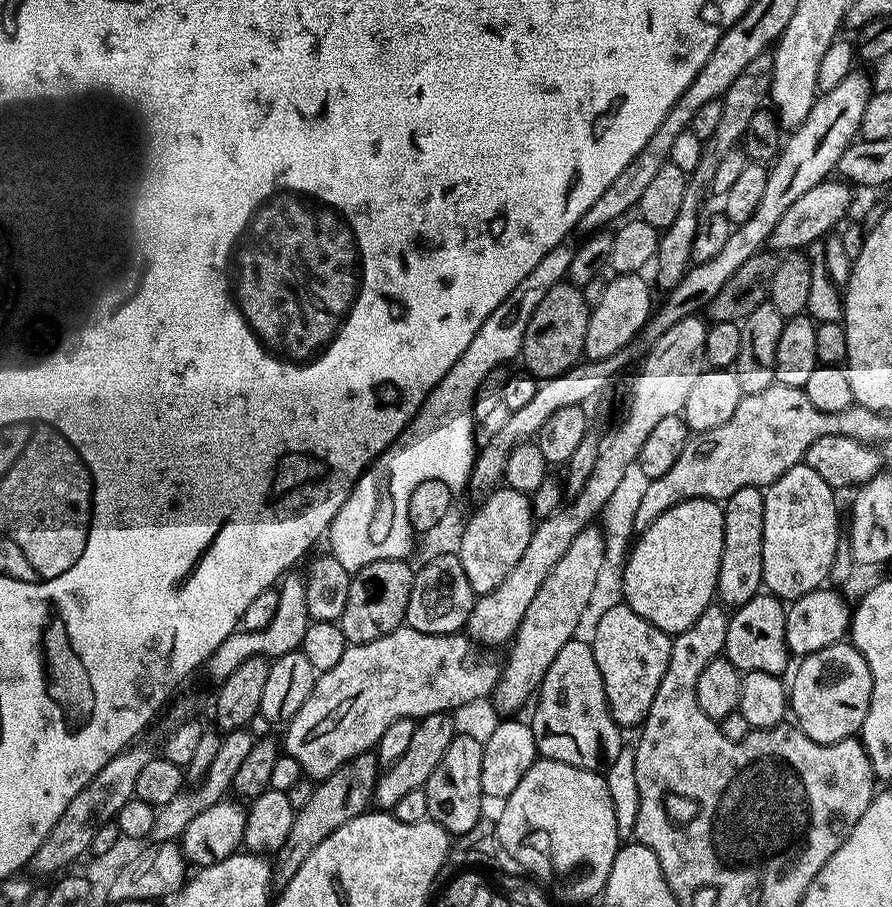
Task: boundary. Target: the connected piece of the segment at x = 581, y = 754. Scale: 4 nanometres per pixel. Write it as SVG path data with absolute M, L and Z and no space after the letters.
M580 639L566 642L566 646L558 650L558 658L550 662L538 689L536 713L530 717L530 723L537 753L543 759L604 770L614 762L614 758L618 758L622 728L608 708L602 674L598 674L598 662L594 662L591 643Z

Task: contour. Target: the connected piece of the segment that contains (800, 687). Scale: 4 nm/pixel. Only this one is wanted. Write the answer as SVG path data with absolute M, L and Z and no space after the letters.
M850 642L831 644L799 661L790 680L790 712L801 732L819 744L855 737L870 710L872 675L866 658Z

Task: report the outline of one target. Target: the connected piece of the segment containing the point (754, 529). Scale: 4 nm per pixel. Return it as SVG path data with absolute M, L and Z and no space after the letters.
M754 487L734 490L734 494L730 494L730 498L723 501L722 507L724 509L724 537L716 591L725 605L739 606L754 599L764 583L762 574L762 542L766 518L764 493L761 489Z

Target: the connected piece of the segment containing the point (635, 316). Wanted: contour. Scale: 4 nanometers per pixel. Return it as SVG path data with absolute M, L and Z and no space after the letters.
M640 274L630 276L613 275L605 283L602 298L591 309L584 343L584 356L589 361L610 358L616 352L624 352L627 344L635 336L639 337L645 329L646 323L654 312L652 306L652 292Z

